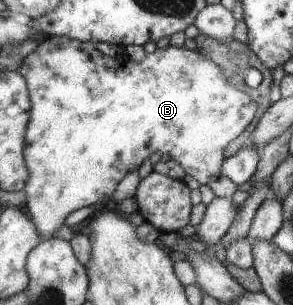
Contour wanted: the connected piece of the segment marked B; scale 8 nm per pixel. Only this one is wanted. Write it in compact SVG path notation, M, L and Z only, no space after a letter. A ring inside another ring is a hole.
M54 35L53 37L48 36L46 40L42 41L36 47L36 50L22 61L17 71L27 79L27 87L31 97L31 120L30 124L26 126L27 134L24 150L25 162L29 168L29 181L24 188L27 196L25 203L28 212L32 214L31 221L35 223L42 241L54 237L54 232L62 228L64 220L74 210L112 196L118 182L124 178L125 174L138 171L142 162L156 150L162 152L163 158L176 160L180 166L183 166L188 175L193 176L199 186L203 184L210 186L216 197L232 199L234 192L239 189L238 185L232 182L232 179L226 178L223 174L222 166L224 160L226 160L224 158L224 148L234 138L240 136L246 130L246 126L254 120L258 104L249 94L236 89L228 70L218 67L198 51L188 50L184 46L169 45L167 48L157 48L154 52L148 53L140 62L136 62L124 53L116 55L114 58L104 55L98 52L92 42L82 42L67 36Z

